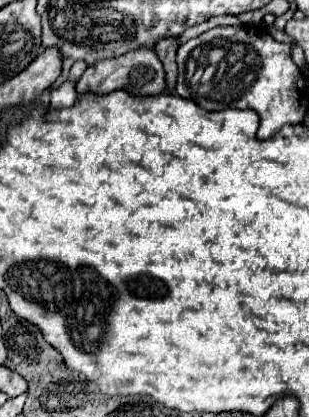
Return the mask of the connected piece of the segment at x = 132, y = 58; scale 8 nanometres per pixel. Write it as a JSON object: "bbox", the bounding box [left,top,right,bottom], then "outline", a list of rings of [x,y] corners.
{"bbox":[76,49,166,97],"outline":[[[134,49],[132,53],[124,53],[120,57],[110,57],[108,61],[96,61],[96,65],[88,65],[82,77],[76,83],[78,97],[92,91],[96,95],[106,95],[116,89],[126,89],[134,95],[158,95],[166,89],[164,67],[156,57],[154,49]]]}

